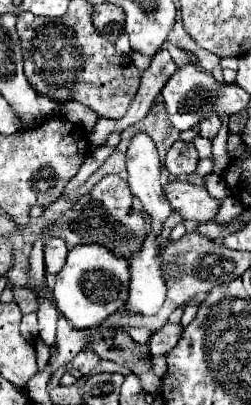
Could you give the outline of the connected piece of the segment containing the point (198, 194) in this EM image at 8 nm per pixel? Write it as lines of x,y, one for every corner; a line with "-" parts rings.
175,179
175,181
169,181
163,187
163,191
173,211
177,211
185,221
207,223
215,217
219,209
219,201
215,201
205,187
181,183
179,179

